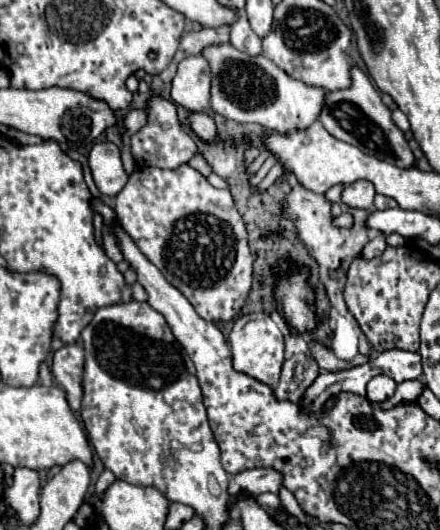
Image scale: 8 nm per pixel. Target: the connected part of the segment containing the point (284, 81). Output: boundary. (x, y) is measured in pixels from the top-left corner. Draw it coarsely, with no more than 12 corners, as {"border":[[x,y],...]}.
{"border":[[231,44],[201,56],[209,108],[289,132],[311,126],[325,90]]}

